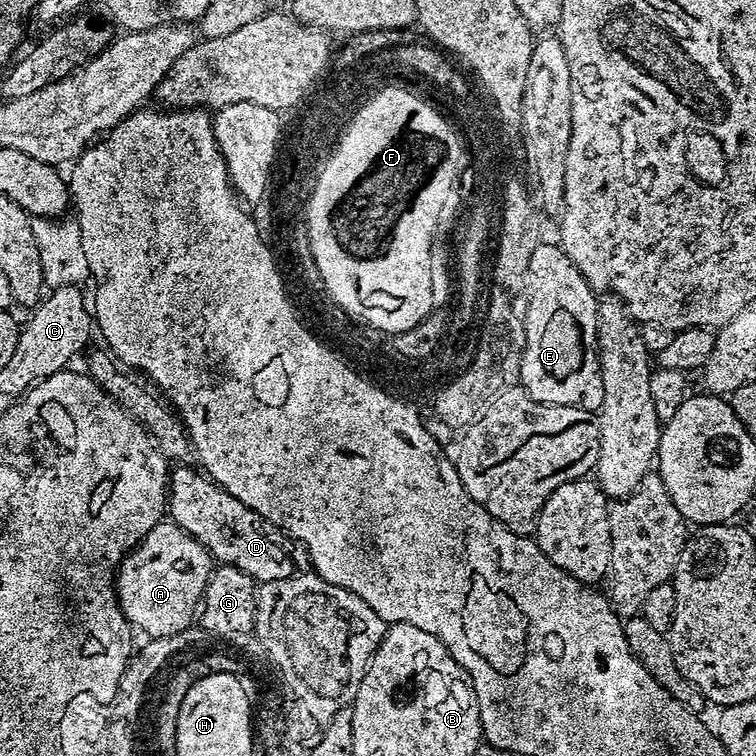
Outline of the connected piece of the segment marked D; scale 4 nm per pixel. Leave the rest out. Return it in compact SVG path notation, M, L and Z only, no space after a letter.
M176 466L169 471L166 512L172 523L198 541L217 565L234 566L260 584L297 575L298 548L294 541L195 467Z

